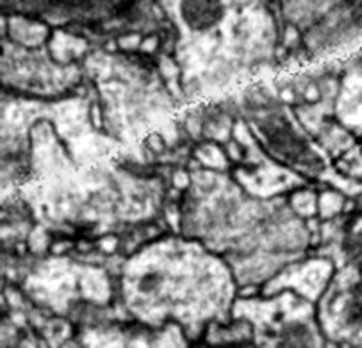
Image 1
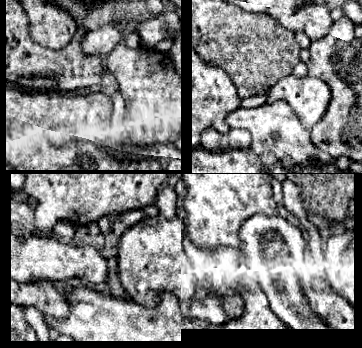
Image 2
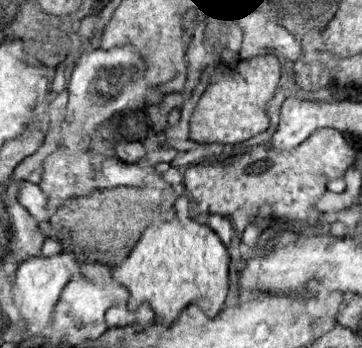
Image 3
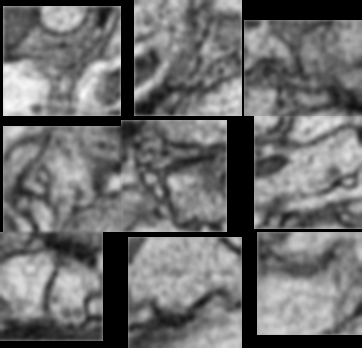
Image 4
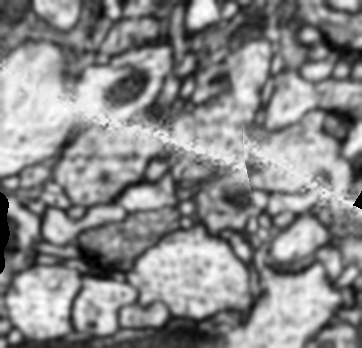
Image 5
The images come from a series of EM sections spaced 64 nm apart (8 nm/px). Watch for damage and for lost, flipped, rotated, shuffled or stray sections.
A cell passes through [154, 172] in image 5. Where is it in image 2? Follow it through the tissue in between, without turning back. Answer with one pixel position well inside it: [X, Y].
[233, 307]

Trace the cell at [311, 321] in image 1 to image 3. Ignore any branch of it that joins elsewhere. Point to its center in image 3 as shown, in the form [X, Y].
[79, 320]

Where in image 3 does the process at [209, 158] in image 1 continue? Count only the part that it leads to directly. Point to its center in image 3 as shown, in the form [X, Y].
[164, 154]

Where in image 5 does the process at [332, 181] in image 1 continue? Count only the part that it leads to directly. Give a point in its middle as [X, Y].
[126, 87]

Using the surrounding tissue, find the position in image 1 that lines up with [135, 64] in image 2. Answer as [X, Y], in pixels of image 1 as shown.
[111, 66]

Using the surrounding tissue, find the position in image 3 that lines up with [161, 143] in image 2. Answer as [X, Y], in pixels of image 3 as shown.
[210, 145]

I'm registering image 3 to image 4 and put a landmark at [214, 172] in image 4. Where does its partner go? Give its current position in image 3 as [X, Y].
[235, 164]

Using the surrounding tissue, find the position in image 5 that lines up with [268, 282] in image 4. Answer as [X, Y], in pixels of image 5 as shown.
[263, 318]

